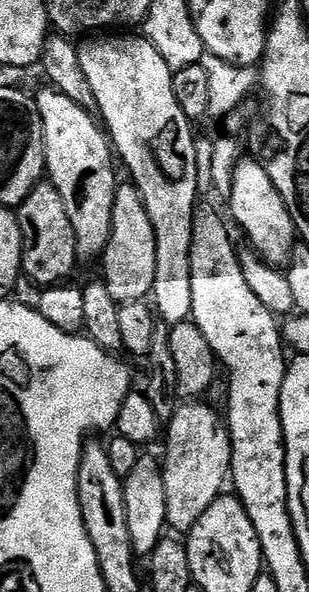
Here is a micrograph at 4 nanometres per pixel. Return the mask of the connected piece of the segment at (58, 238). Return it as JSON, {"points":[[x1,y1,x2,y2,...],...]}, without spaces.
{"points":[[49,182,37,184,24,198,24,202,16,210,20,234,22,235,22,272,43,286,53,286,71,279,74,267,80,264,78,247,76,246,76,230,72,230,72,222,68,219,68,210,64,210,64,198,60,198,60,190]]}

